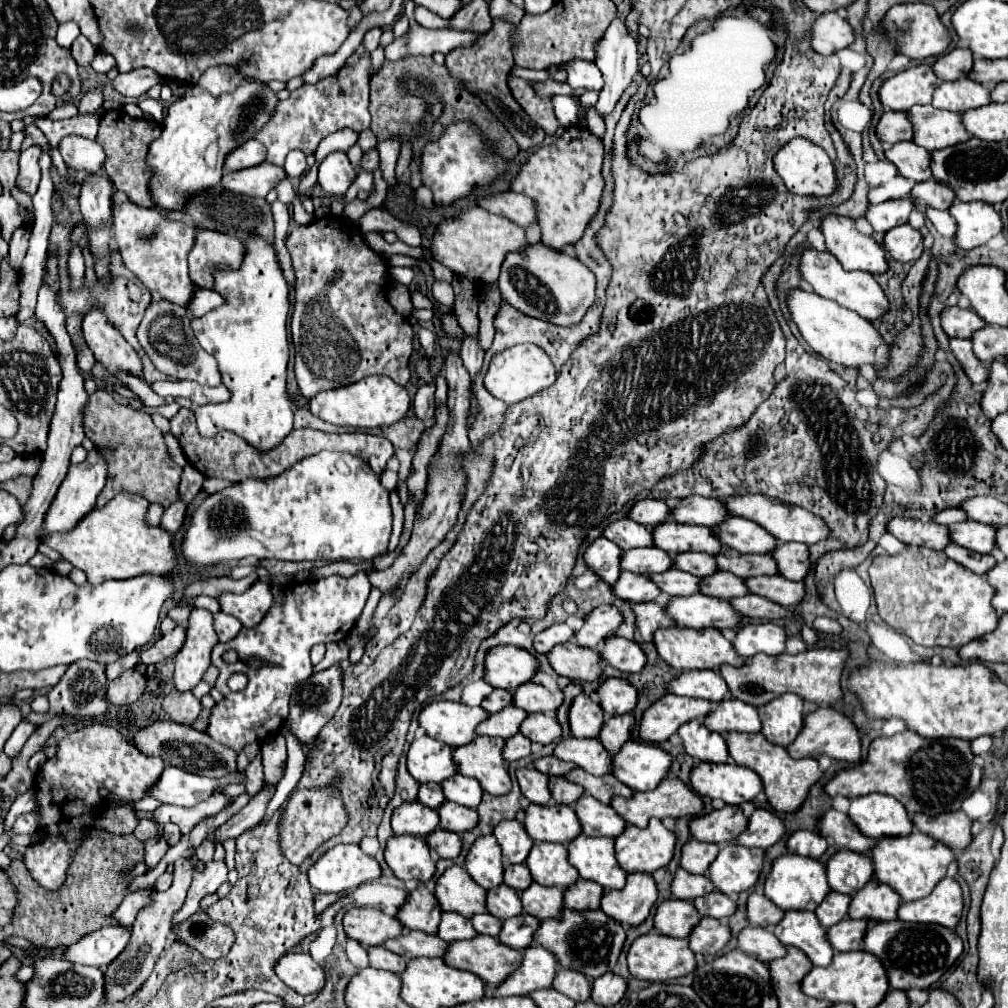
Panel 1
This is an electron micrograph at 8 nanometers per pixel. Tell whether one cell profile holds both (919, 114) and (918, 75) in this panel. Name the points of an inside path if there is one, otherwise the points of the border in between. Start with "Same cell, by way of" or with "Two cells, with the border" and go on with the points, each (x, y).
Two cells, with the border (907, 113), (910, 110), (910, 108), (912, 108), (915, 105), (931, 104)

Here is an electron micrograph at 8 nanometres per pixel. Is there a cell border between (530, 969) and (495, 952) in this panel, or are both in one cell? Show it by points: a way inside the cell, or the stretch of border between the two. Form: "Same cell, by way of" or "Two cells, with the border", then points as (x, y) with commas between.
Two cells, with the border (494, 987), (500, 986), (511, 974), (513, 974), (513, 972), (515, 972), (515, 970), (517, 970), (518, 967), (521, 967), (524, 958), (523, 952)

